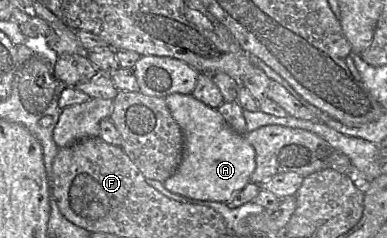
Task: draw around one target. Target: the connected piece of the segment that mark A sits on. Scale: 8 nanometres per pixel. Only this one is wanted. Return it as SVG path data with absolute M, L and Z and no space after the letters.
M172 94L164 98L174 120L184 136L182 161L176 172L166 179L164 187L170 192L200 201L227 203L233 195L241 191L251 180L256 168L255 149L244 135L234 131L217 109L211 108L190 95Z

